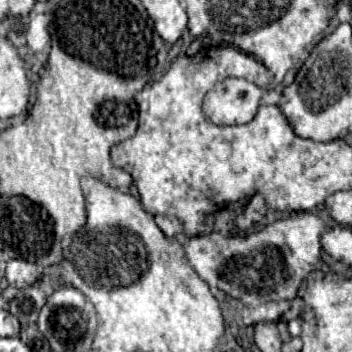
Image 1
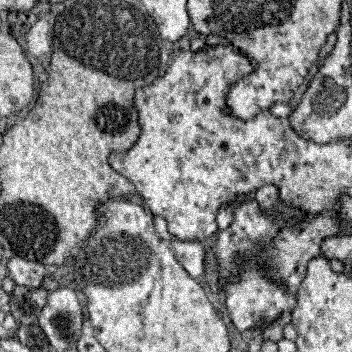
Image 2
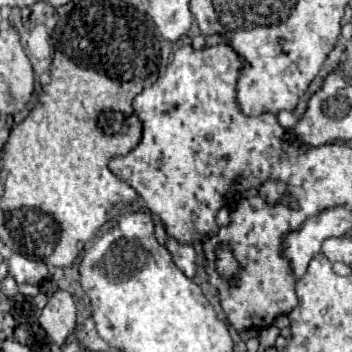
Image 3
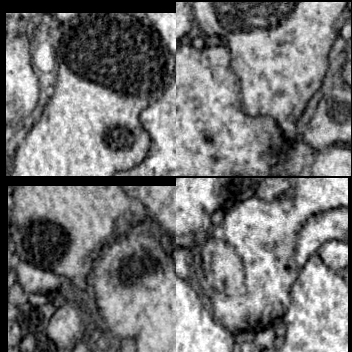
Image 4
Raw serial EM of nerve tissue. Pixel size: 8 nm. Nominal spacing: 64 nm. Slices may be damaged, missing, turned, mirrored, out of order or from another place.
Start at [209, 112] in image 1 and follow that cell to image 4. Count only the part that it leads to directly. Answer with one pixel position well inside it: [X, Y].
[277, 15]

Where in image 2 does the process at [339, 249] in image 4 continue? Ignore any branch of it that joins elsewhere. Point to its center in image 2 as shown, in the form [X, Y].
[346, 248]

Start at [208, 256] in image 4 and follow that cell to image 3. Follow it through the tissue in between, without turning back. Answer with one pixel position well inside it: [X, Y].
[228, 266]

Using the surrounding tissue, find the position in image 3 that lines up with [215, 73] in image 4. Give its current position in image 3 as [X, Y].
[216, 71]

